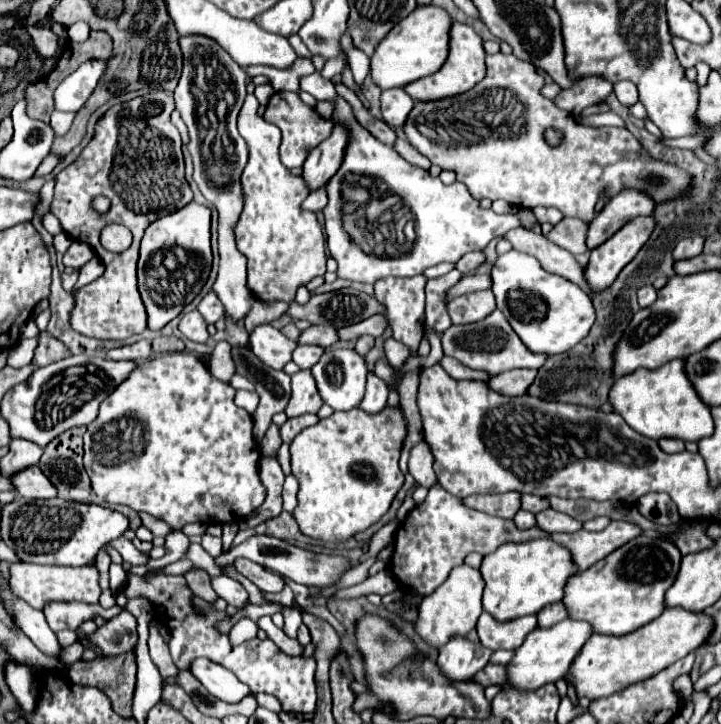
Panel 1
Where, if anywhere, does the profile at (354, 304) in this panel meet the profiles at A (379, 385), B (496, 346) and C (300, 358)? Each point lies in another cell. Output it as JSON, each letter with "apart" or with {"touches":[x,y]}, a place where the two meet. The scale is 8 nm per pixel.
{"A":"apart","B":"apart","C":"apart"}

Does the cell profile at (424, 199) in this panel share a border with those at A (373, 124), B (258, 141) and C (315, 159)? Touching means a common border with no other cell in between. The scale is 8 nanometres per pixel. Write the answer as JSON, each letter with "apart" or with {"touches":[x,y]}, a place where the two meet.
{"A":{"touches":[356,119]},"B":{"touches":[325,241]},"C":{"touches":[344,151]}}

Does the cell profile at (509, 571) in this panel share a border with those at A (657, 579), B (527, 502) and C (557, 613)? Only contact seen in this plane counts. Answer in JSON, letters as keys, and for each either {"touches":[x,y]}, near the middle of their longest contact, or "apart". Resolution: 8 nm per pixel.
{"A":{"touches":[566,583]},"B":"apart","C":{"touches":[548,604]}}

